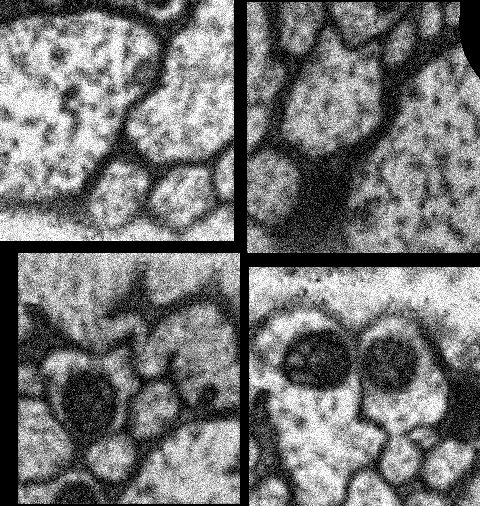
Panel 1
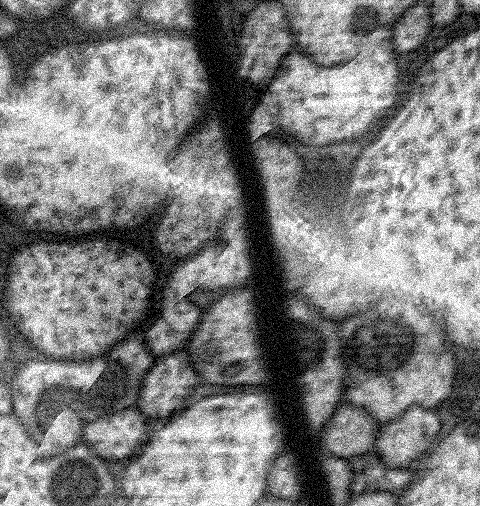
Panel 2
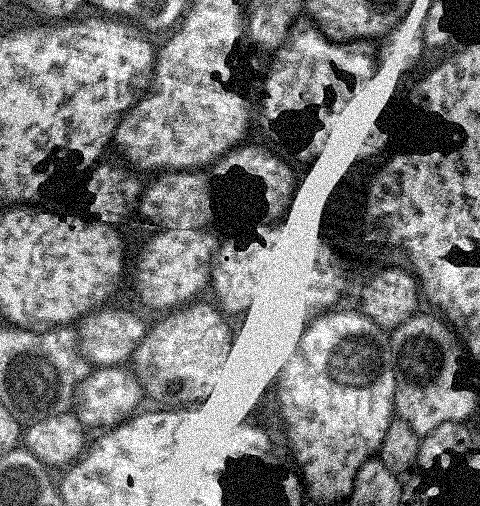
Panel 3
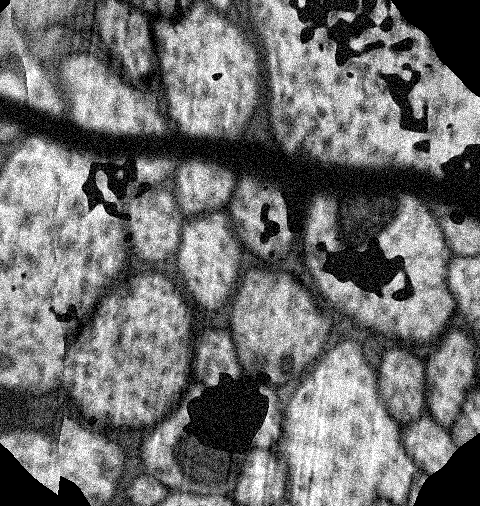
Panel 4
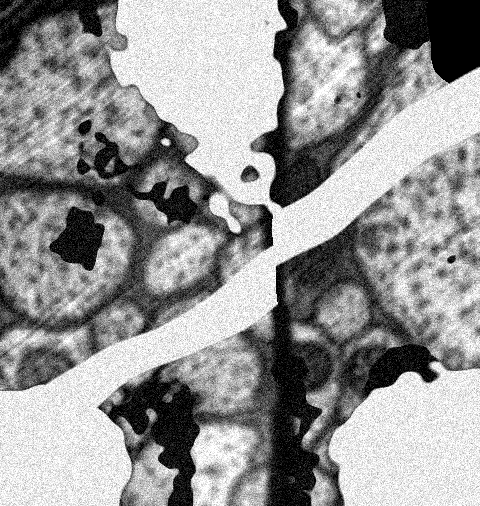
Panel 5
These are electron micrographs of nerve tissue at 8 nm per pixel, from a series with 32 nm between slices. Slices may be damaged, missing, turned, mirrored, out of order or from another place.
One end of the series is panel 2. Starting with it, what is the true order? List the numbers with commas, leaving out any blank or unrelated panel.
2, 4, 5, 3, 1

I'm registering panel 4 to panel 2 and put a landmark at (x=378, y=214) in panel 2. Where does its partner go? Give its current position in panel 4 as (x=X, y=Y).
(x=325, y=151)

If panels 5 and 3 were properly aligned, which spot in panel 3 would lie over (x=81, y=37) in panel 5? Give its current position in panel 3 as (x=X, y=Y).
(x=50, y=55)

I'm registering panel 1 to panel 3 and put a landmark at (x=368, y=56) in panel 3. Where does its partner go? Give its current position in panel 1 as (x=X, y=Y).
(x=376, y=56)

